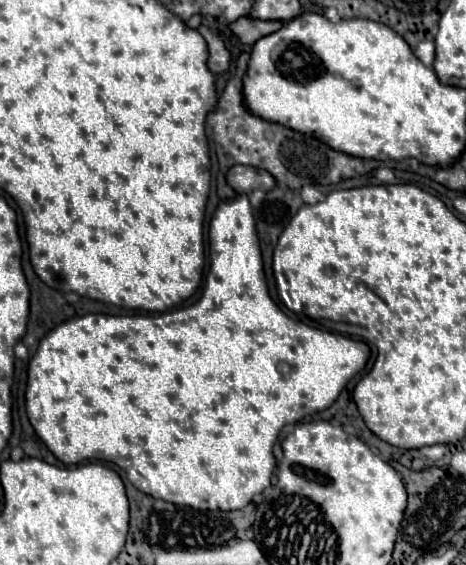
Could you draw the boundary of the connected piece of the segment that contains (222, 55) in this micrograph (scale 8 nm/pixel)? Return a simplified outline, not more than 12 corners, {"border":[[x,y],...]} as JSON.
{"border":[[205,25],[197,31],[207,41],[207,67],[213,73],[225,73],[229,51],[223,41]]}

